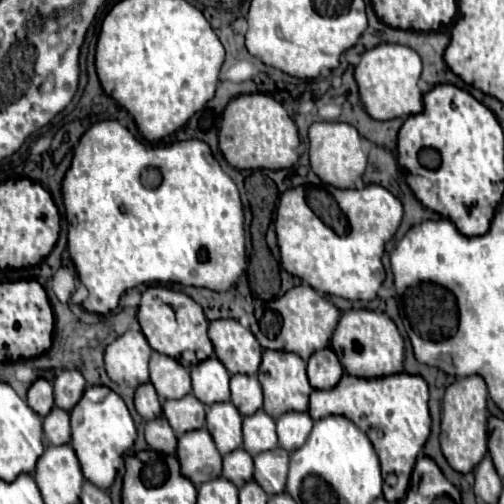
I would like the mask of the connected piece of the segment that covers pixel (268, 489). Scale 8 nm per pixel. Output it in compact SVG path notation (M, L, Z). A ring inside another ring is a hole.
M280 446L254 456L254 480L262 486L262 490L268 496L284 492L288 460L290 460L290 454Z

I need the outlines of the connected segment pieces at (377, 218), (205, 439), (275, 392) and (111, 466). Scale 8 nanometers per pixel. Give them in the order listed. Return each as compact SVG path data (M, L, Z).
M368 184L360 190L344 190L344 192L350 192L350 194L344 196L344 206L342 206L342 212L348 216L348 232L342 236L336 234L332 228L328 228L310 210L310 206L306 204L306 192L302 186L288 188L286 192L282 192L276 208L276 220L274 220L278 248L280 248L280 264L288 274L298 276L302 282L310 284L318 292L342 296L348 300L372 300L376 298L376 292L382 286L386 276L382 266L382 252L384 252L384 244L394 236L396 228L400 226L402 204L396 196L392 196L386 188L378 184Z
M206 428L182 434L178 438L176 458L182 474L186 474L194 486L200 486L202 482L214 480L222 474L222 456L218 454Z
M264 350L262 364L258 370L258 380L264 390L264 412L272 418L278 418L286 412L306 412L308 410L308 396L312 386L306 378L306 362L298 358L298 354L282 352L282 350Z
M88 386L82 398L70 410L72 418L72 448L80 460L80 468L86 480L98 488L110 488L116 472L122 464L122 456L132 448L136 440L134 420L124 404L124 400L108 386Z

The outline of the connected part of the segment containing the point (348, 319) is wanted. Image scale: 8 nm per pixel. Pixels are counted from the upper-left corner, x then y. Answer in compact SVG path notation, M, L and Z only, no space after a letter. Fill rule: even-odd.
M348 310L342 312L338 326L334 328L332 350L338 354L338 360L342 362L344 370L352 376L362 378L380 378L402 372L404 362L404 342L396 328L396 324L380 312L374 310Z

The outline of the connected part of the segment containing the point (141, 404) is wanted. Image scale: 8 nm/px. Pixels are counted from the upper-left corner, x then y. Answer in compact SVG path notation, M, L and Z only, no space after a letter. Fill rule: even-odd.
M150 382L136 388L134 406L136 406L136 412L144 420L154 420L162 414L162 402L160 402L160 398L158 398L158 394Z

